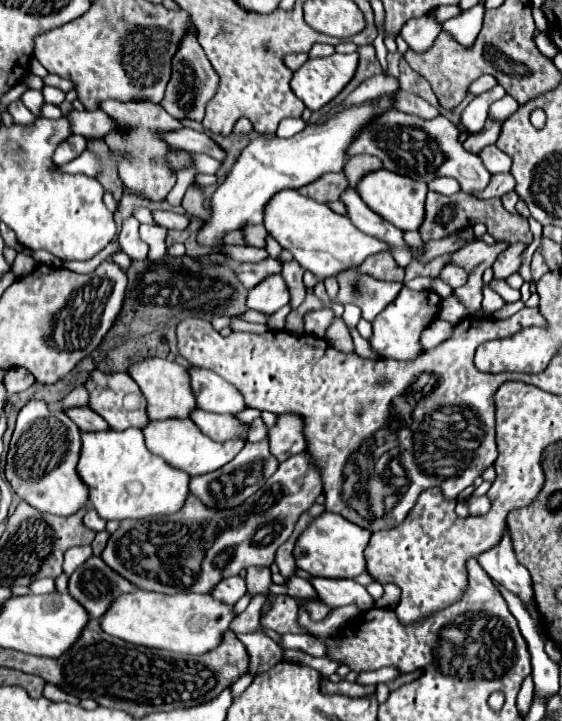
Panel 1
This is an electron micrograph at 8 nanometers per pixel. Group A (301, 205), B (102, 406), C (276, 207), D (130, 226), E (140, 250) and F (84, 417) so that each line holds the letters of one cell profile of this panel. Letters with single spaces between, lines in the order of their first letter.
A C
B
D E
F

